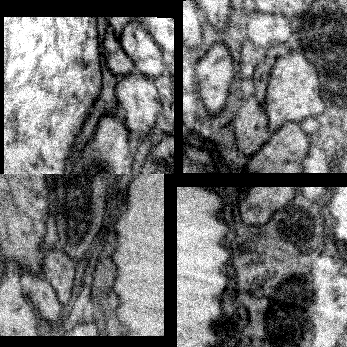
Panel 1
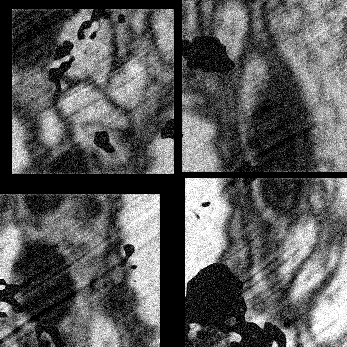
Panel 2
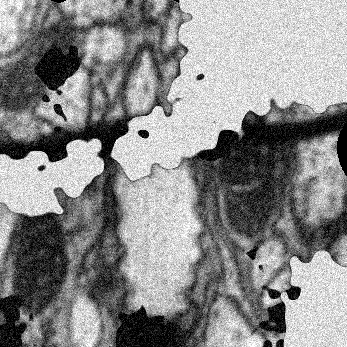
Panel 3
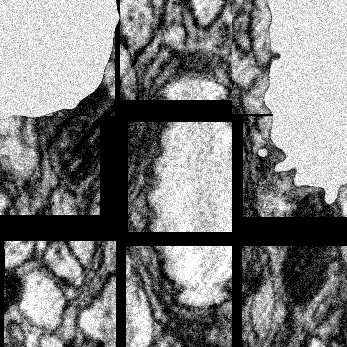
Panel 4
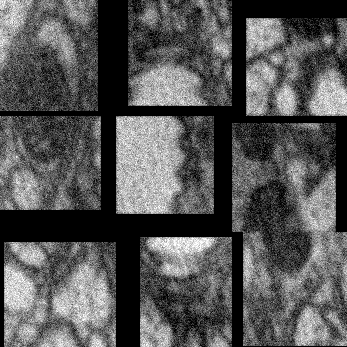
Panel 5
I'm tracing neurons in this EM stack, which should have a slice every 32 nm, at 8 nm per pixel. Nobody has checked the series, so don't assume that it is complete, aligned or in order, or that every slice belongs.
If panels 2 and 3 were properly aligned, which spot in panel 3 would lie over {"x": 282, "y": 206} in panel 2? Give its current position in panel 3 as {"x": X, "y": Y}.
{"x": 246, "y": 233}

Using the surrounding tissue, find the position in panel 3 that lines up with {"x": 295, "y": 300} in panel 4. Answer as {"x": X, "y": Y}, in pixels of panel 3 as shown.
{"x": 42, "y": 310}

